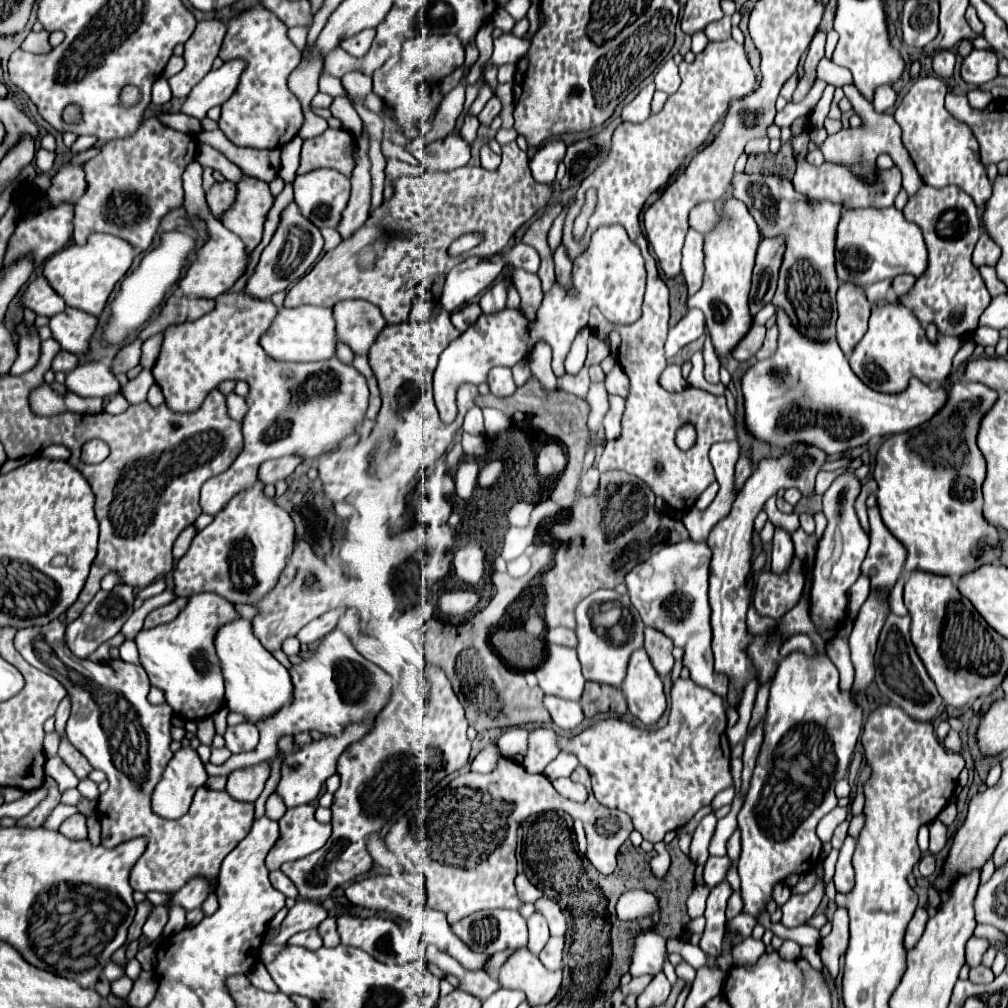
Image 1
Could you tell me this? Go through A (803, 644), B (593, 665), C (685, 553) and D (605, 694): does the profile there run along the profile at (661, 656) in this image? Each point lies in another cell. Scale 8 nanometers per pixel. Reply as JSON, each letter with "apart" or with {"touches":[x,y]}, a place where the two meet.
{"A":"apart","B":{"touches":[644,637]},"C":{"touches":[663,634]},"D":"apart"}

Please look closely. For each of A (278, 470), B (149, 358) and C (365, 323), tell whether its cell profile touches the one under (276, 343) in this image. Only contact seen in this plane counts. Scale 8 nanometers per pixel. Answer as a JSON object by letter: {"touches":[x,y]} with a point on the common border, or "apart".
{"A":"apart","B":"apart","C":{"touches":[335,324]}}

